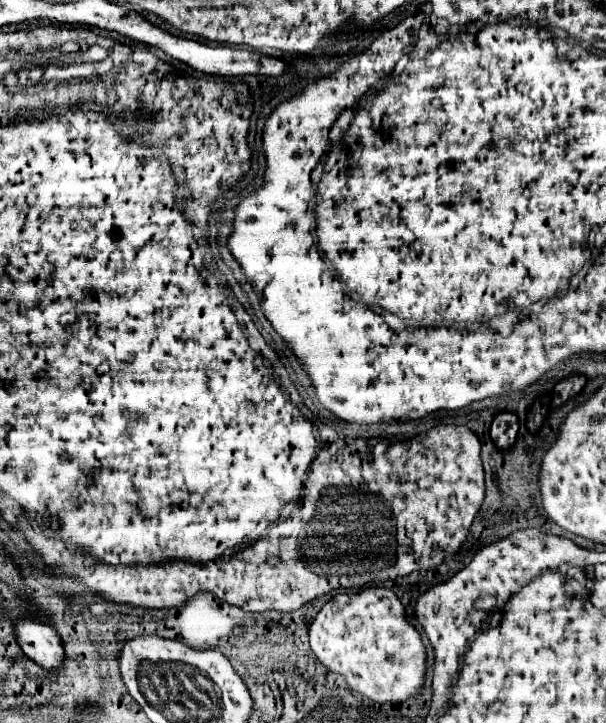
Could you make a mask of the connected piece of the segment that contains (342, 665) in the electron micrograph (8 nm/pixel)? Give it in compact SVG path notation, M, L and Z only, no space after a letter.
M370 587L330 599L310 623L310 647L330 671L346 679L352 691L374 703L400 705L424 695L426 647L390 589Z

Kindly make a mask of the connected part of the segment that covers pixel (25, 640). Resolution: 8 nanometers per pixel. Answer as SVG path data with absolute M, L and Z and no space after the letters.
M26 617L16 625L16 639L22 651L48 671L60 671L64 665L64 645L54 627Z

